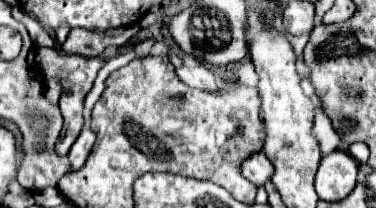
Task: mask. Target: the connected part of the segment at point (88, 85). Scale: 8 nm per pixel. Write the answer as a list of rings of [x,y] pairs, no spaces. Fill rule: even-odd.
[[[78,55],[72,61],[64,61],[58,75],[62,77],[62,95],[60,95],[60,111],[64,117],[64,127],[60,139],[56,143],[56,151],[60,155],[68,155],[72,143],[80,135],[82,129],[82,105],[86,93],[92,89],[92,83],[98,71],[104,67],[106,59],[82,59]]]

